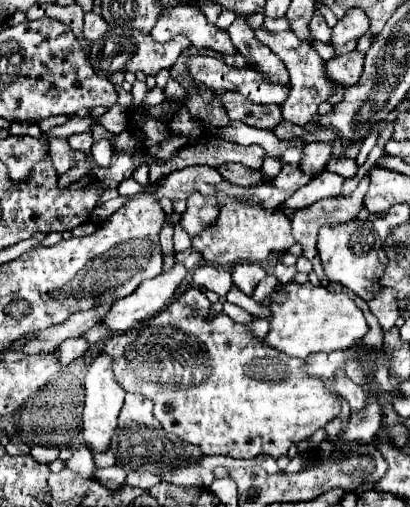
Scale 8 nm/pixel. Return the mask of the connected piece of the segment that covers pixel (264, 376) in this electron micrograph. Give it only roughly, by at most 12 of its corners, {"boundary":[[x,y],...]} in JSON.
{"boundary":[[190,288],[116,382],[204,454],[280,458],[338,396]]}

